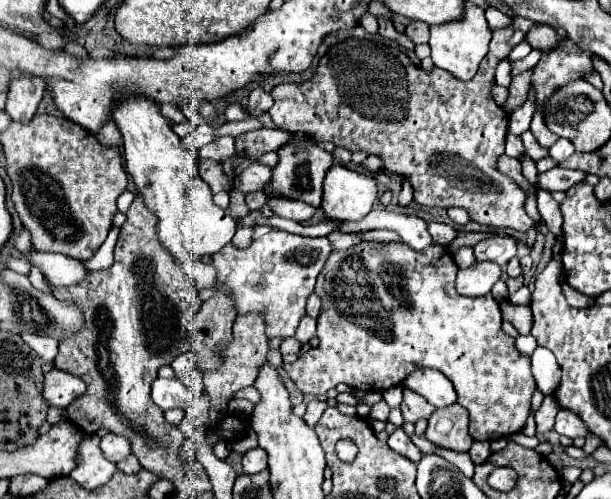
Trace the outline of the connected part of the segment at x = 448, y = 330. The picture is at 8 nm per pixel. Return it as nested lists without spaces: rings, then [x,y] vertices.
[[[361,243],[357,247],[351,247],[347,253],[337,253],[333,251],[323,267],[323,271],[317,277],[317,287],[315,293],[321,299],[323,307],[321,307],[321,315],[317,319],[317,335],[319,335],[319,347],[309,349],[305,355],[301,355],[293,365],[285,365],[285,371],[289,373],[289,377],[293,379],[293,383],[305,393],[305,395],[313,395],[313,397],[321,397],[325,395],[329,389],[337,387],[339,383],[347,383],[351,389],[359,389],[359,391],[385,391],[389,387],[399,385],[411,371],[419,369],[419,367],[431,367],[441,371],[453,385],[459,397],[459,405],[465,407],[469,411],[469,435],[477,441],[493,441],[511,433],[519,433],[529,417],[531,411],[531,395],[537,389],[535,387],[535,379],[531,375],[531,365],[527,357],[521,357],[515,351],[515,339],[509,337],[503,329],[501,329],[501,307],[499,303],[493,299],[493,295],[483,295],[483,297],[463,297],[455,291],[455,275],[457,275],[457,265],[451,257],[451,253],[447,251],[447,247],[439,245],[439,243],[431,243],[425,251],[417,253],[413,251],[407,243]]]

